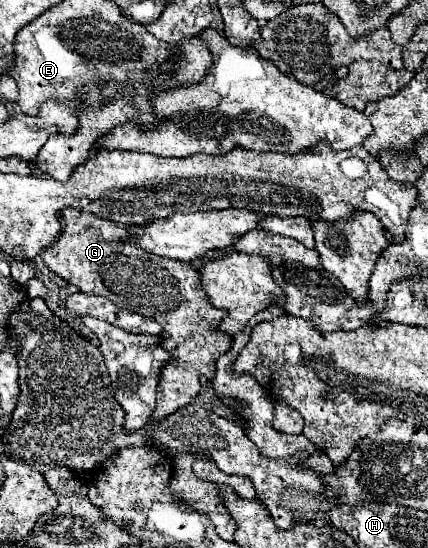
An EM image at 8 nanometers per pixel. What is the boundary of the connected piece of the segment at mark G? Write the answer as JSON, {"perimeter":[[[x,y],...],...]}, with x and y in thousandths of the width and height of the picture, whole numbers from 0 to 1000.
{"perimeter":[[[150,381],[145,396],[150,396],[154,411],[150,411],[140,436],[121,451],[112,451],[93,462],[103,484],[117,495],[126,495],[131,502],[140,502],[145,509],[178,520],[192,535],[243,538],[266,553],[294,549],[294,564],[308,564],[336,578],[360,578],[383,597],[379,630],[393,633],[393,641],[411,655],[402,655],[379,673],[379,688],[374,688],[374,703],[369,703],[369,739],[364,739],[355,765],[374,768],[379,761],[416,750],[421,743],[435,743],[444,732],[453,732],[467,721],[463,688],[477,684],[486,695],[500,695],[505,659],[514,648],[533,644],[533,637],[542,630],[542,615],[528,608],[519,611],[509,600],[509,593],[528,577],[528,569],[507,564],[491,553],[486,538],[477,535],[477,527],[467,520],[467,498],[453,487],[439,487],[439,480],[425,480],[425,476],[355,465],[355,462],[299,443],[299,436],[304,436],[304,414],[299,411],[262,407],[257,400],[224,396],[215,389],[196,389],[196,385],[178,385],[178,381]]]}

